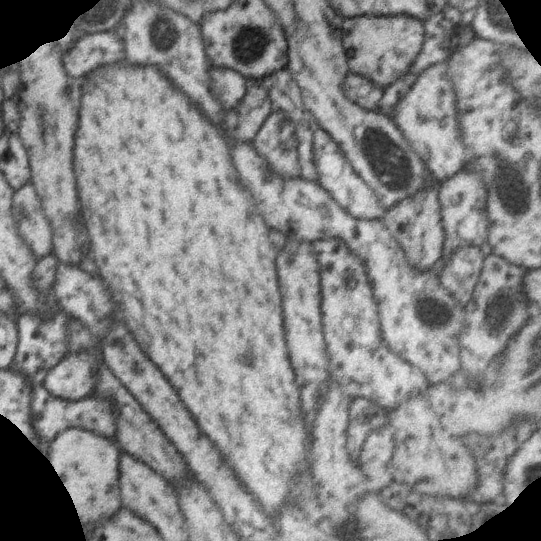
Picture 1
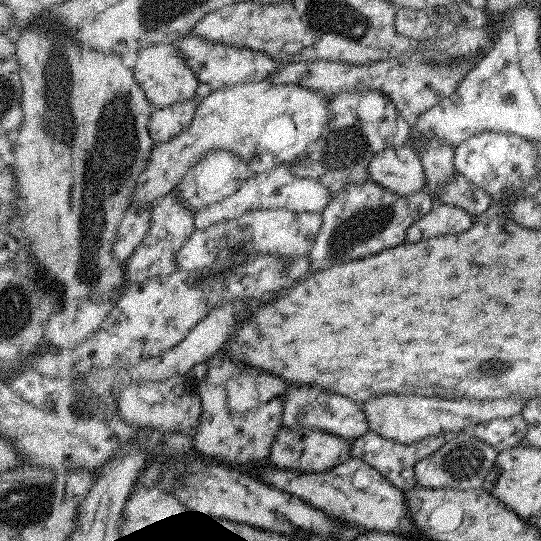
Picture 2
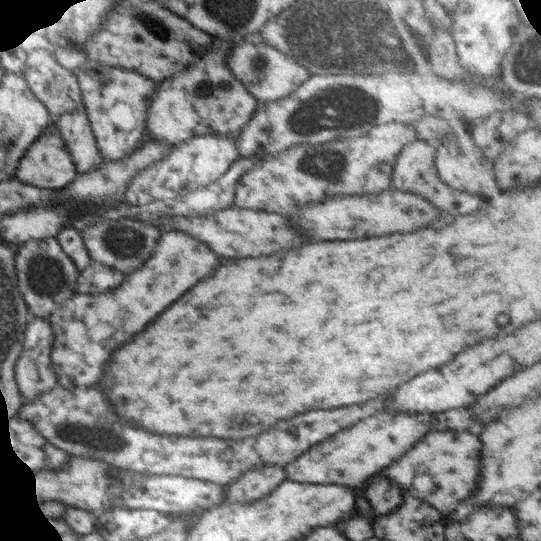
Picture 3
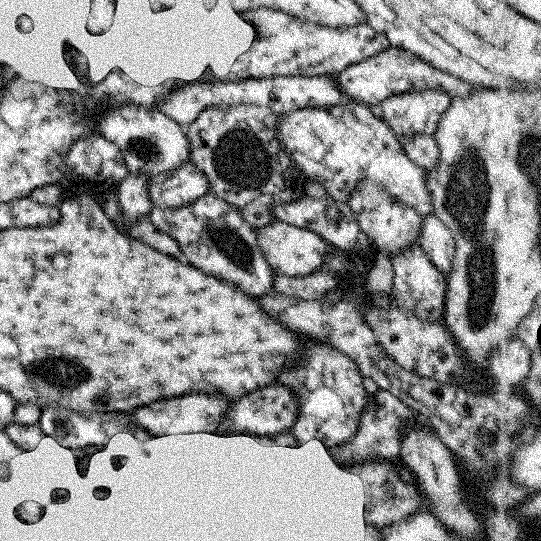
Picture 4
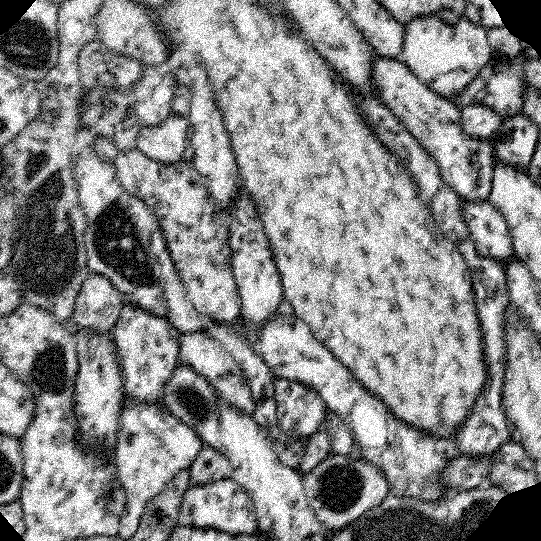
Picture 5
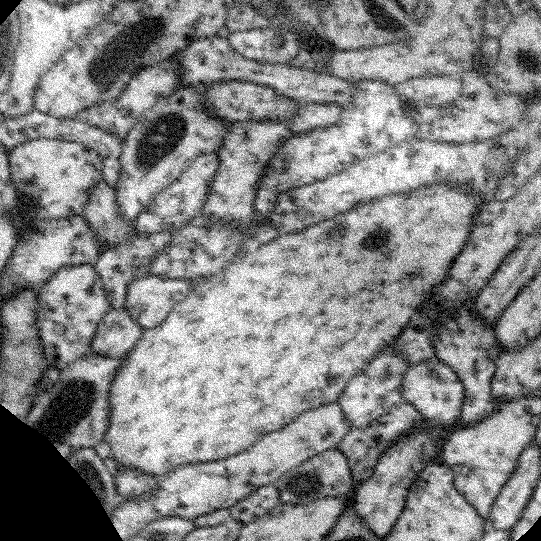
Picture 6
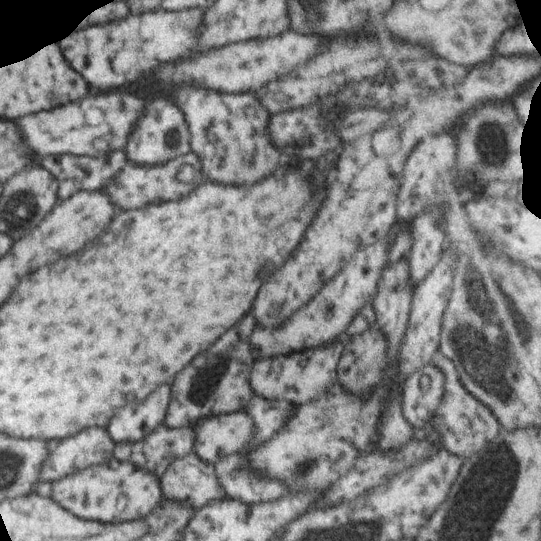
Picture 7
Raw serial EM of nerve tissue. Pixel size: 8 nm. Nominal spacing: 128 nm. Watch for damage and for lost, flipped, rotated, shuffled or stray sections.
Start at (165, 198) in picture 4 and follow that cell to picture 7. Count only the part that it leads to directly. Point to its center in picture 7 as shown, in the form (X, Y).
(224, 434)

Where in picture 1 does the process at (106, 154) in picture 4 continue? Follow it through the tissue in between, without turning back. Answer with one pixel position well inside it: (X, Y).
(246, 37)

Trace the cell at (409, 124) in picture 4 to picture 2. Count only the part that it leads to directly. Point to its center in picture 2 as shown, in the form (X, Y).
(159, 70)

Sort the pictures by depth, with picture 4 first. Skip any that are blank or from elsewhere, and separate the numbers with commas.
4, 2, 7, 6, 1, 5, 3

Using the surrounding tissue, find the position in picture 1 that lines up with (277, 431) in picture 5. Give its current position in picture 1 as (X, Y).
(304, 111)

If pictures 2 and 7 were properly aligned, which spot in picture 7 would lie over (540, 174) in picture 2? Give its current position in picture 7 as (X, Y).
(79, 495)

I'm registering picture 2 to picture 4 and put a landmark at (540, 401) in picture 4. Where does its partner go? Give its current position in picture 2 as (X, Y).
(28, 373)

